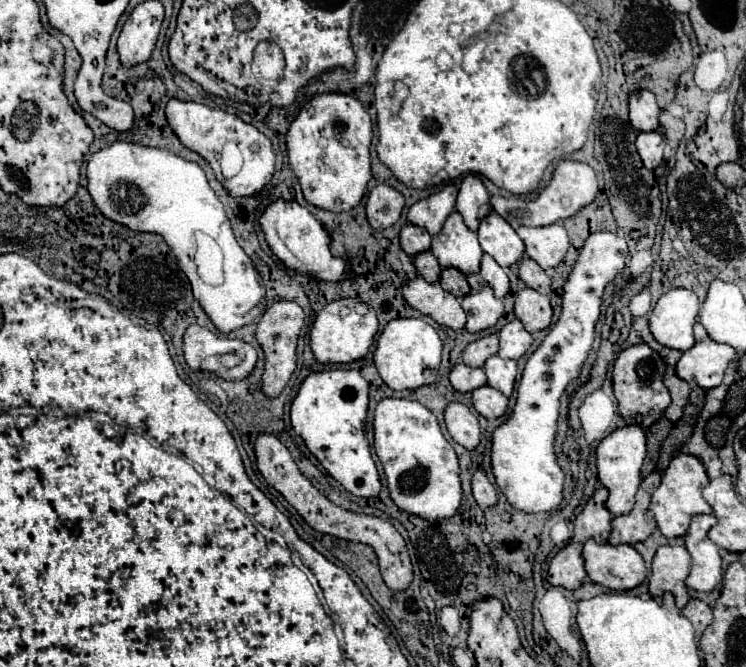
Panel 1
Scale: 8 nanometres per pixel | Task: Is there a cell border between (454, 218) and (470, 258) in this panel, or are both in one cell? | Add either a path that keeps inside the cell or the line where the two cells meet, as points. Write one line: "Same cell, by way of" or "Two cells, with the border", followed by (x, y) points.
Same cell, by way of (464, 241)

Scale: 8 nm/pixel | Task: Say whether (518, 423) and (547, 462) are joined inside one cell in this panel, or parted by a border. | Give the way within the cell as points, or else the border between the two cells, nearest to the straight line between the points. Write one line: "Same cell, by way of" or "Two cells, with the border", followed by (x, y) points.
Same cell, by way of (533, 442)

